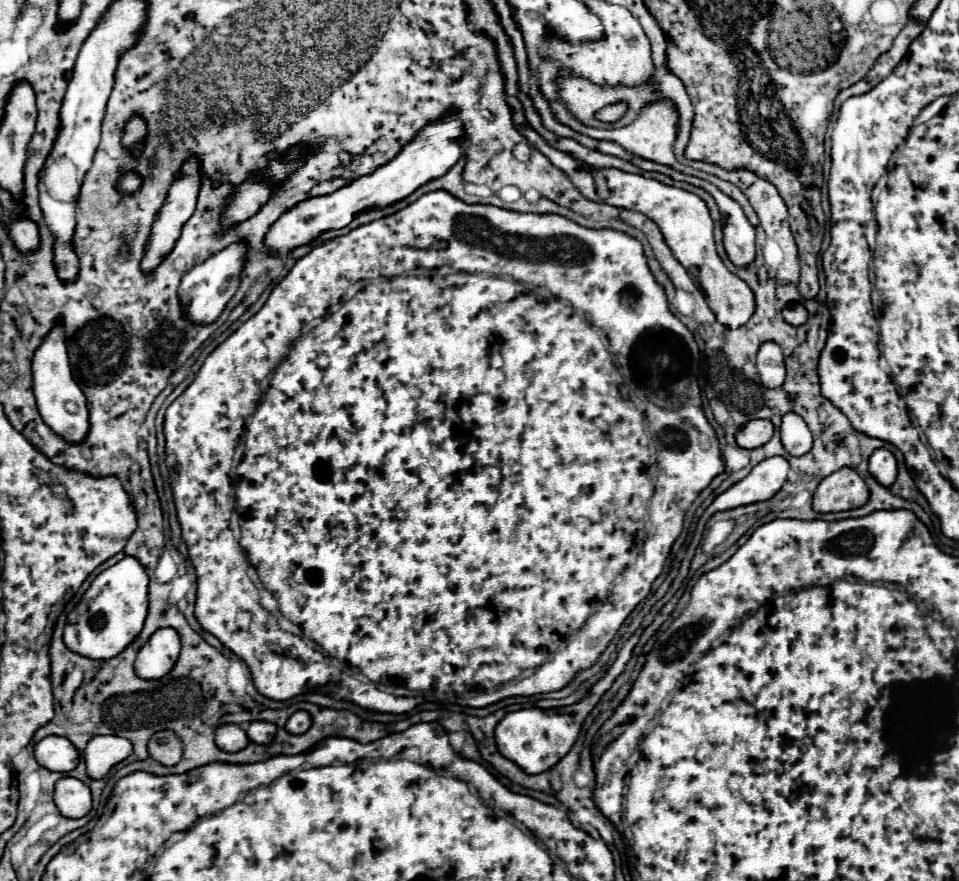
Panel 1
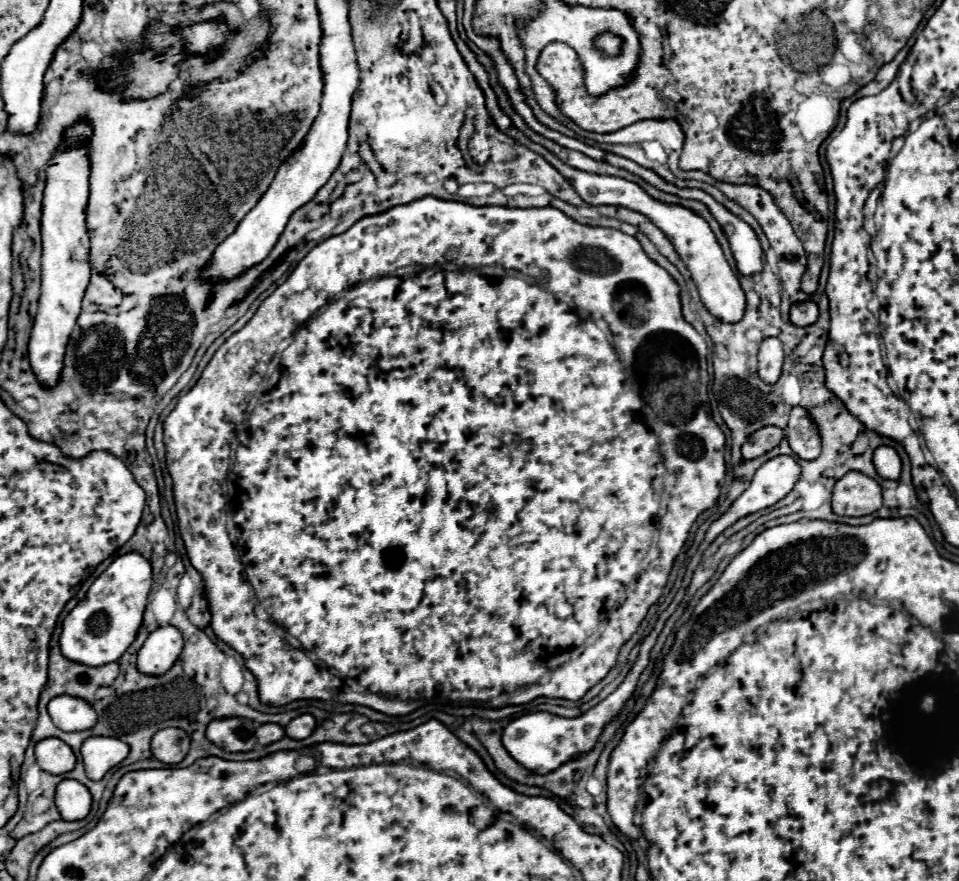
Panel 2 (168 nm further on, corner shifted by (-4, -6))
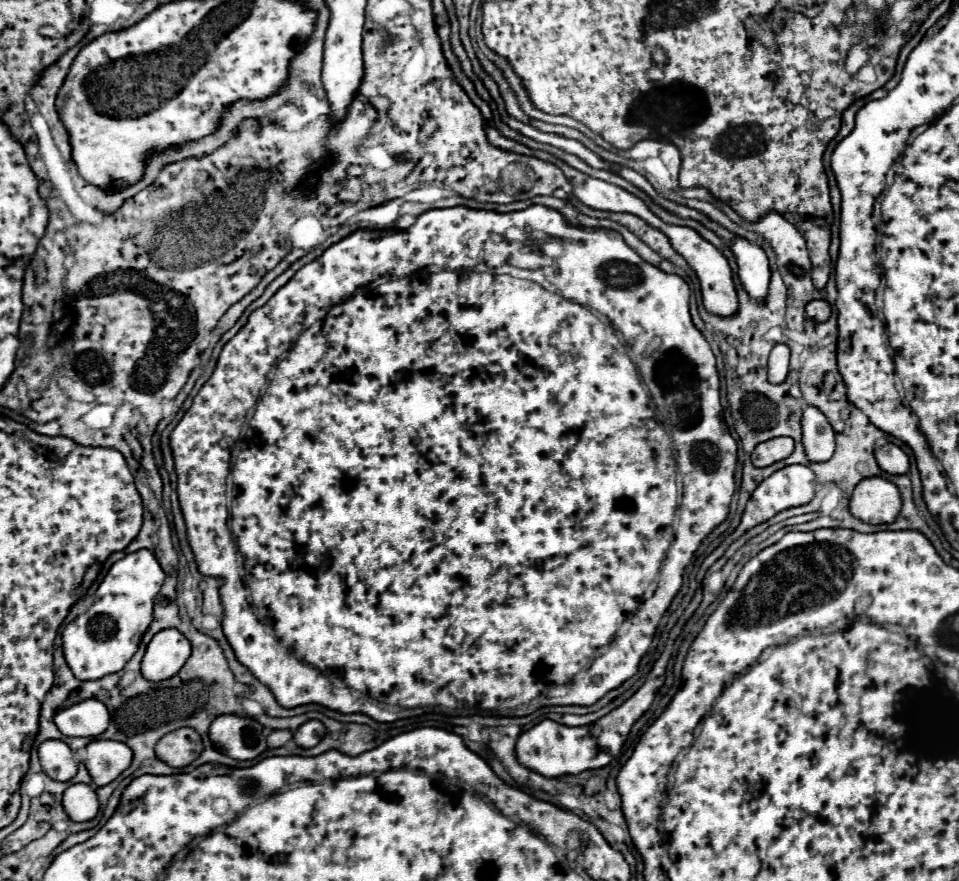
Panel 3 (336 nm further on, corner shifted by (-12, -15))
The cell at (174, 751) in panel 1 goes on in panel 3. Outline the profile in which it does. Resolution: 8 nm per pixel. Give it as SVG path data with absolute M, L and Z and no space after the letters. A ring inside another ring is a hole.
M178 728L156 744L156 756L172 768L184 768L192 764L202 752L200 734L192 728Z

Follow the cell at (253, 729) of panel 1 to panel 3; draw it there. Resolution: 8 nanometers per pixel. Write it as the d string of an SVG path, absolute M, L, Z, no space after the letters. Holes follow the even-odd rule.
M272 730L270 736L268 736L268 748L280 748L288 740L292 740L292 732L290 730Z

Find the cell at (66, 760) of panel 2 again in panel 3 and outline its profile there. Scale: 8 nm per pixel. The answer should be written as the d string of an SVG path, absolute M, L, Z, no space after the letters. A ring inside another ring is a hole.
M46 740L38 748L40 764L52 780L66 782L76 776L76 760L72 750L60 740Z

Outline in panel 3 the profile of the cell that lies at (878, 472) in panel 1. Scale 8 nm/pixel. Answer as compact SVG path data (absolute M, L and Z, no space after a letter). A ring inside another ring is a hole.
M886 444L876 450L878 466L888 474L906 474L908 472L908 456L894 444Z

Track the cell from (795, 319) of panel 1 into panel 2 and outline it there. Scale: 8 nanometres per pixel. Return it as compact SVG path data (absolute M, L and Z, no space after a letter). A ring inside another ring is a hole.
M802 301L802 303L794 303L790 307L790 321L798 327L806 327L812 325L818 319L818 305L814 301Z

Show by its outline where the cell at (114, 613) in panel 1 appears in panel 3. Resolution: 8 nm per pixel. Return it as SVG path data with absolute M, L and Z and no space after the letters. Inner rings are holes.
M150 550L126 554L108 570L104 582L96 590L94 604L62 632L64 658L78 680L98 680L126 666L152 622L154 598L162 582L164 572Z

